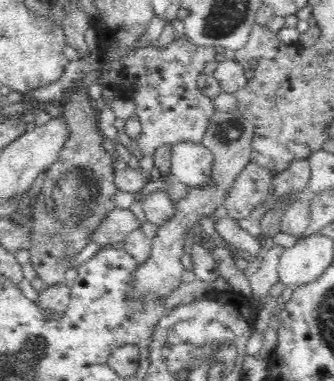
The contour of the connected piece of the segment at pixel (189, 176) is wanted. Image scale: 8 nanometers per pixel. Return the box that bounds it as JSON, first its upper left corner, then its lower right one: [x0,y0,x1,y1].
[171,143,213,188]

